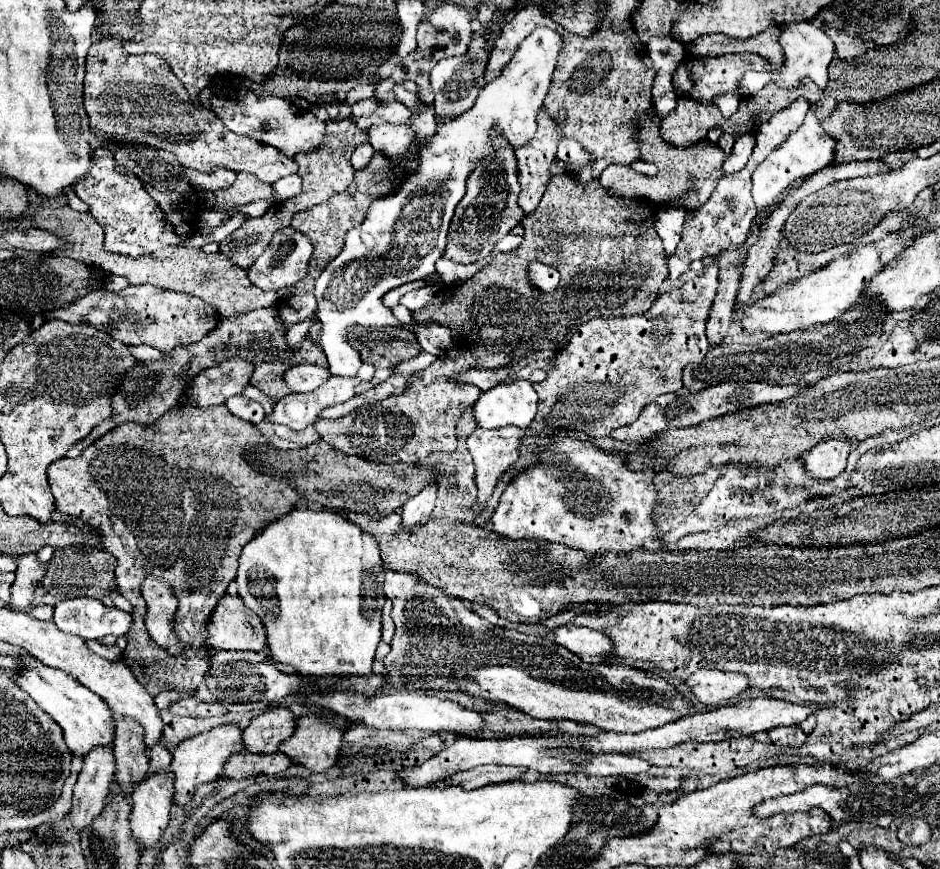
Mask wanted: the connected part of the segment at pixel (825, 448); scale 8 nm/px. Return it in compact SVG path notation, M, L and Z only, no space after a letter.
M829 439L813 447L807 455L803 455L803 467L809 479L821 483L835 479L843 473L847 455L851 451L851 443Z

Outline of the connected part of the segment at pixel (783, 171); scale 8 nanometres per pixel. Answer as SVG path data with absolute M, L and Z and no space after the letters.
M809 109L803 125L793 131L753 173L753 199L757 203L757 209L765 209L775 203L775 197L785 191L793 181L813 175L819 169L825 169L833 165L835 161L835 139L825 133L821 123L817 121L813 109Z

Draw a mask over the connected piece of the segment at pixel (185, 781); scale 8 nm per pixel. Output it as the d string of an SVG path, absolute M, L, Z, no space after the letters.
M223 723L223 725L219 725L207 733L199 733L195 737L183 739L173 749L173 761L171 761L171 769L175 773L175 797L173 799L179 805L185 805L193 797L195 787L199 783L217 779L223 773L223 765L227 763L227 759L241 749L245 749L243 729L237 723Z

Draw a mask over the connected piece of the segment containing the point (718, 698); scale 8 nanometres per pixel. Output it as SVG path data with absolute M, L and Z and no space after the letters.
M699 669L685 681L703 707L717 707L747 689L749 679L739 673L723 673L715 669Z

